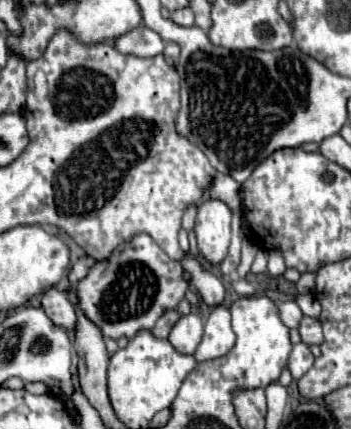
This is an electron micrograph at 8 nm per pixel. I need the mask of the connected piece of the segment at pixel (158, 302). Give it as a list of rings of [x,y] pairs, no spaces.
[[[145,233],[121,243],[109,261],[97,263],[89,275],[75,285],[79,307],[93,323],[97,323],[105,337],[133,337],[141,329],[153,329],[155,321],[185,297],[187,283],[181,277],[179,261],[169,259],[161,247]]]

